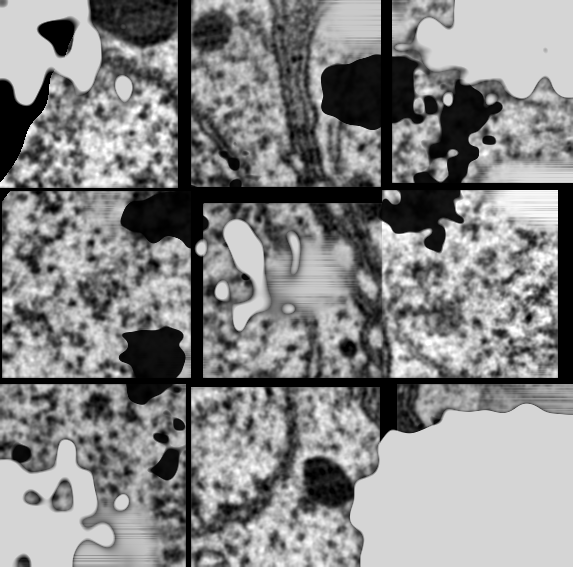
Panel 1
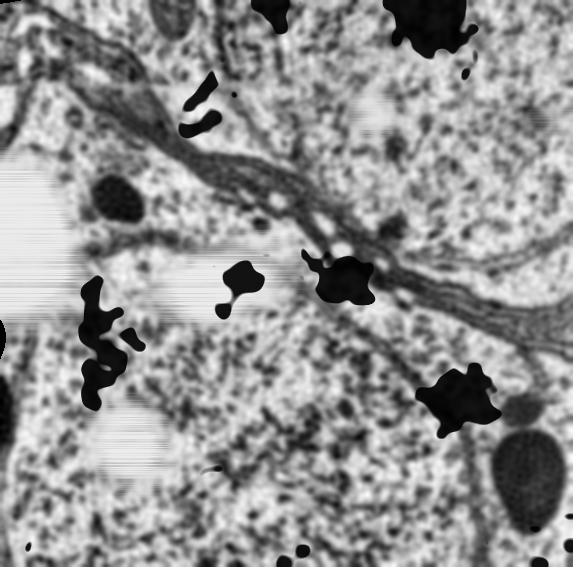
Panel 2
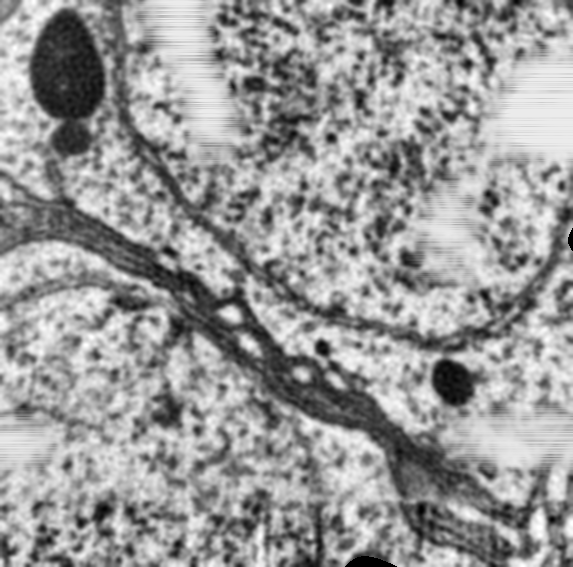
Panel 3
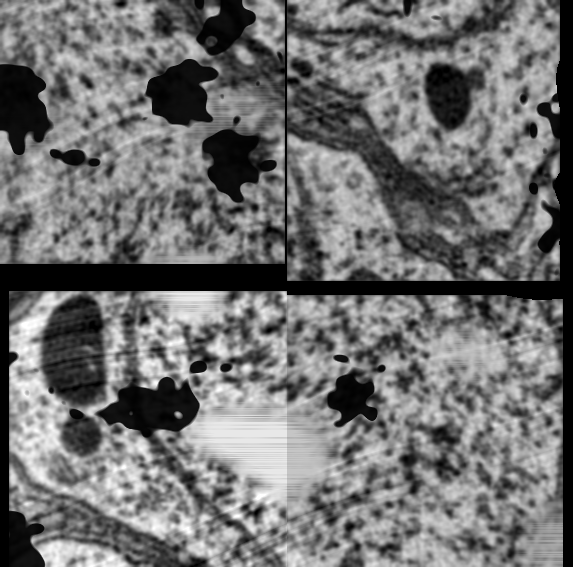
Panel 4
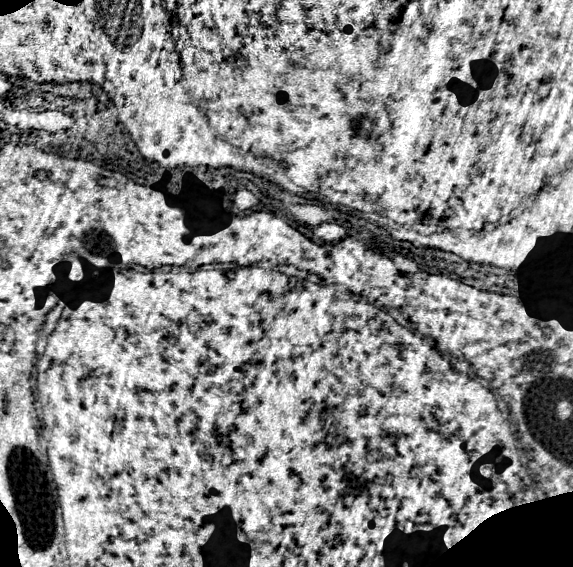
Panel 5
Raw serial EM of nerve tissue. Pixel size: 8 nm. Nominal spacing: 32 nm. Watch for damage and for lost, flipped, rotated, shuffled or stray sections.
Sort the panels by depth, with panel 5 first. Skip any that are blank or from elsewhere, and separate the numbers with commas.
5, 3, 2, 1, 4

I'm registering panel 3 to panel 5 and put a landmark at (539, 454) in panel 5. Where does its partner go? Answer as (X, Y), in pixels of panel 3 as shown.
(101, 44)

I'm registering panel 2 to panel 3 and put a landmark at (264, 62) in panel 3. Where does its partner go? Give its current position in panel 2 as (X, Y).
(336, 507)

